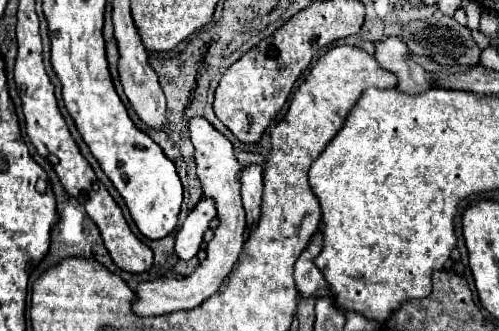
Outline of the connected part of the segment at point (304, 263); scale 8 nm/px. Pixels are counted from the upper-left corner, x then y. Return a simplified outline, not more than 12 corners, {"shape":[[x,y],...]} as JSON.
{"shape":[[322,233],[294,265],[296,289],[304,297],[318,297],[328,283],[314,267],[322,251]]}

